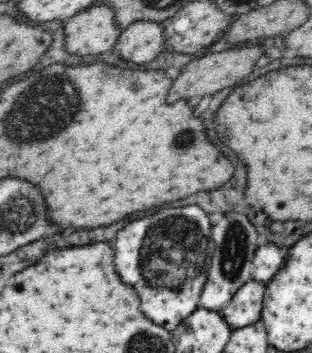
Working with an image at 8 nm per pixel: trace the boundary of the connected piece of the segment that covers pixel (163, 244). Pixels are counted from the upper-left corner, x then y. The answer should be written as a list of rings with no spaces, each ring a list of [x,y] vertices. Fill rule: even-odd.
[[[198,206],[164,208],[154,216],[134,220],[122,228],[112,242],[116,254],[114,262],[122,282],[136,288],[142,300],[142,312],[170,331],[199,306],[198,298],[206,284],[206,270],[210,264],[210,245],[210,222],[206,212]],[[192,268],[196,270],[194,276],[188,274]]]

